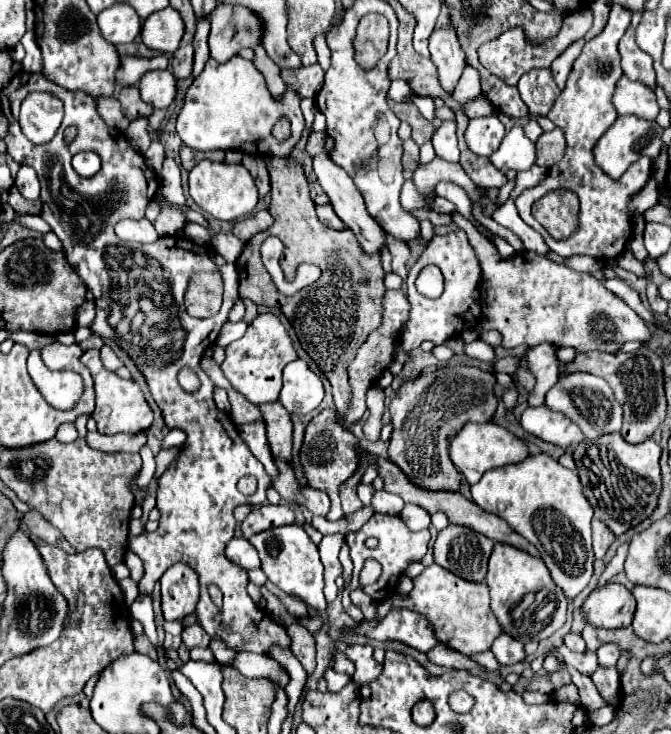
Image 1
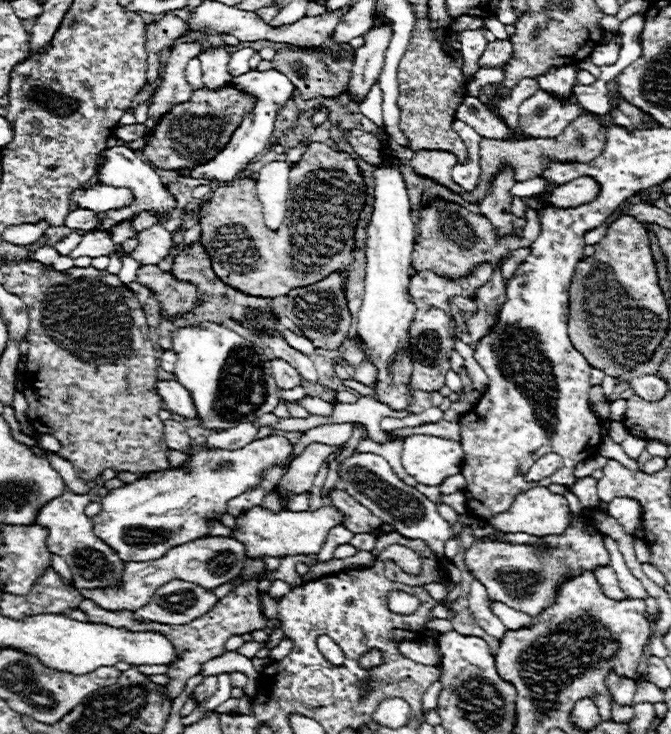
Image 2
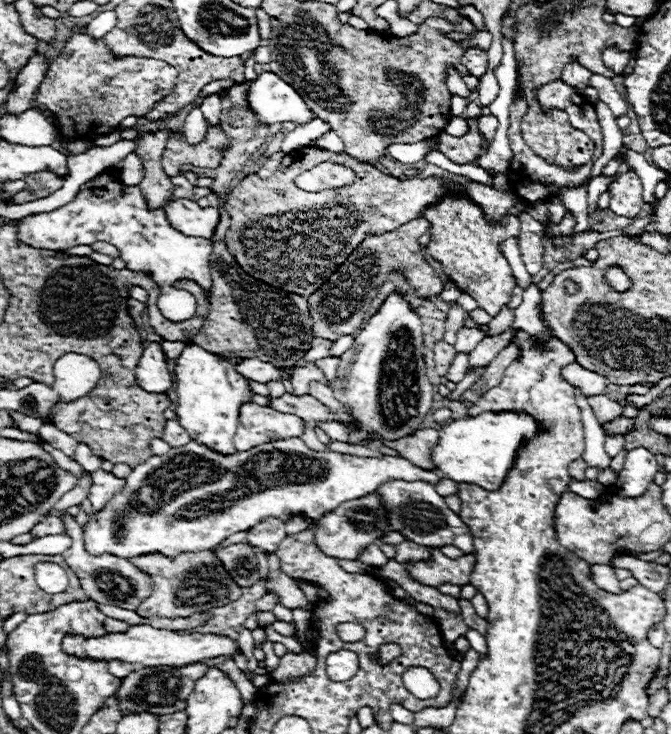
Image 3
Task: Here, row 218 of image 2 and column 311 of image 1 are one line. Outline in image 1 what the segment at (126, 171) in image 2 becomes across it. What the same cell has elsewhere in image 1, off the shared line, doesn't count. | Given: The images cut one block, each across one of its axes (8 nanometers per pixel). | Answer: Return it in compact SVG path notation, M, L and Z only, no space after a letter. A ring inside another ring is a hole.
M304 98L301 101L301 110L305 118L305 127L307 130L312 128L312 120L315 118L318 108L316 106L315 98Z

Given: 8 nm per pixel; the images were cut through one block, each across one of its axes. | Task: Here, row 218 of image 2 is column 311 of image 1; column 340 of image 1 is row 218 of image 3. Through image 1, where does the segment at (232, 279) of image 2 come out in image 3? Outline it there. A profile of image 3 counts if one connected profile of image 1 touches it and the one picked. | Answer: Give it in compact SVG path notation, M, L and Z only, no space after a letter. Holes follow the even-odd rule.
M306 146L294 150L292 158L282 164L274 176L262 180L258 174L248 174L224 198L226 210L232 218L226 242L230 254L240 262L240 266L244 266L248 274L254 274L254 278L260 278L270 286L308 298L338 270L348 254L364 240L364 234L396 230L396 226L420 218L426 206L440 202L448 192L466 194L484 210L488 222L498 222L498 218L506 216L510 208L516 206L514 194L500 192L478 182L460 184L438 176L428 176L422 180L398 180L372 166L360 166L348 154L336 156L328 150ZM326 160L342 162L358 172L354 184L344 190L324 192L302 192L292 186L296 174Z

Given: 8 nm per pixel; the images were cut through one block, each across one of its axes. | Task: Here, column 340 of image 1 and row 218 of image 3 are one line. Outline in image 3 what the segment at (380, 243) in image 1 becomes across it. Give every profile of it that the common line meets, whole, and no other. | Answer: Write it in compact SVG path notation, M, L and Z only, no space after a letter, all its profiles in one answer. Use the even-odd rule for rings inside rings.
M170 198L164 206L168 206L168 220L182 234L212 238L220 220L220 210L216 206L200 208L196 202L184 198Z

